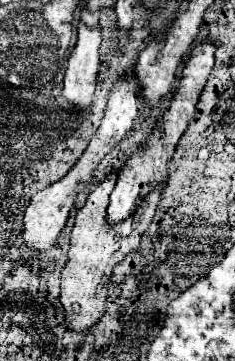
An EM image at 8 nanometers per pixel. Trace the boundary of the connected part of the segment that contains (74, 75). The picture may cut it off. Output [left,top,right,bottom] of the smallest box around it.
[63,24,101,108]

